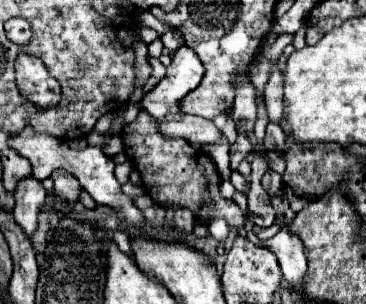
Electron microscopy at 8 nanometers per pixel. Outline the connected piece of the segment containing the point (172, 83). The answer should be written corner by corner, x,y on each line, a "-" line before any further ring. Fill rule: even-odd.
182,45
172,57
166,77
142,99
142,107
156,119
162,119
168,113
178,113
180,99
200,85
202,75
202,61
188,45

